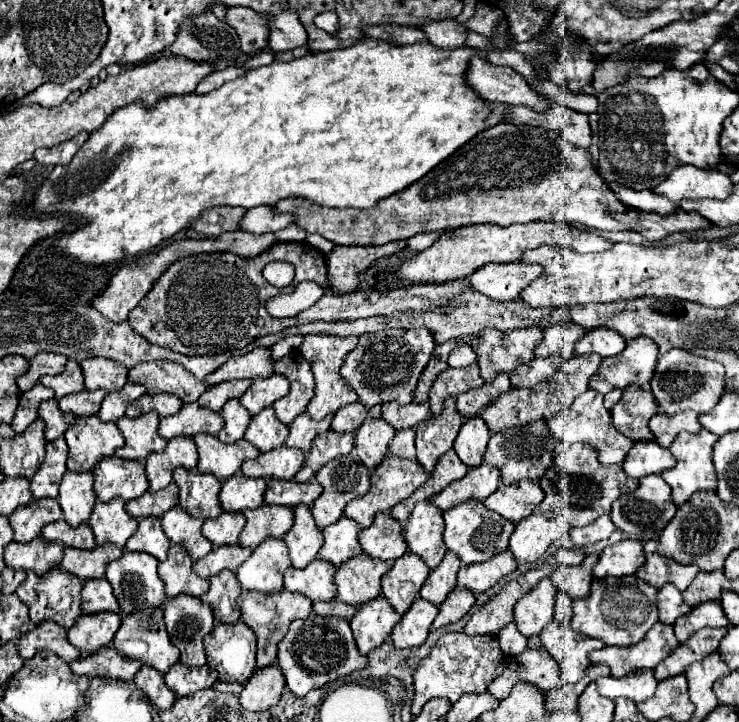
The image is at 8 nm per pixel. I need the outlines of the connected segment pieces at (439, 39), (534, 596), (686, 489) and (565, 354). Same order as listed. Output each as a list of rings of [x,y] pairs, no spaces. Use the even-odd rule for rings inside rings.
[[[440,20],[440,22],[430,22],[424,28],[430,44],[434,44],[440,50],[454,50],[462,48],[466,44],[468,28],[456,20]]]
[[[544,578],[544,580],[540,580],[540,584],[532,592],[528,592],[516,604],[514,622],[526,638],[540,636],[544,626],[552,620],[554,594],[556,594],[556,584],[552,584],[550,578]]]
[[[702,430],[700,434],[680,434],[670,446],[676,458],[676,466],[662,472],[662,478],[672,486],[672,498],[676,506],[684,504],[698,490],[716,490],[716,470],[712,464],[712,446],[716,440],[718,436],[712,436],[708,430]]]
[[[562,322],[554,324],[544,330],[542,342],[536,346],[536,356],[552,356],[560,354],[564,360],[574,356],[574,346],[580,338],[584,338],[586,330],[574,322]]]

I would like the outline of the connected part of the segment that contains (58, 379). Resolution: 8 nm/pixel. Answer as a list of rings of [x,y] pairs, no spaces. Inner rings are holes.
[[[68,360],[66,370],[56,376],[44,376],[40,380],[46,388],[52,388],[56,398],[72,394],[72,392],[82,392],[84,390],[84,374],[80,370],[80,364],[76,360]]]

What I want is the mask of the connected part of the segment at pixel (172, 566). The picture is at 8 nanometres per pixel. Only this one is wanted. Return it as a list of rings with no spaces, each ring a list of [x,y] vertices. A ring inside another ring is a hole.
[[[172,546],[168,550],[168,560],[158,564],[158,574],[162,582],[166,584],[166,596],[176,598],[180,594],[190,594],[190,596],[202,596],[208,592],[208,580],[200,578],[192,570],[192,558],[184,552],[180,546]],[[182,552],[184,560],[182,564],[176,562],[176,554]]]

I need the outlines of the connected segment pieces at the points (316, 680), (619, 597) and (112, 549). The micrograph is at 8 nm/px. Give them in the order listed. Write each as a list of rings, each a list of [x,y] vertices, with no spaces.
[[[310,614],[306,620],[294,620],[288,628],[288,634],[278,644],[278,666],[286,676],[286,686],[296,696],[306,696],[314,688],[326,686],[354,670],[362,670],[366,662],[368,660],[358,652],[350,624],[344,618]]]
[[[594,578],[592,592],[584,600],[576,600],[572,604],[574,618],[572,626],[576,632],[584,636],[598,638],[608,646],[632,646],[638,644],[646,632],[658,622],[656,608],[656,588],[636,580],[636,584],[622,584],[614,578]]]
[[[114,544],[96,546],[92,550],[66,548],[60,566],[70,574],[78,576],[82,582],[86,582],[90,578],[102,578],[106,564],[112,560],[118,560],[120,556],[122,556],[122,550]]]

